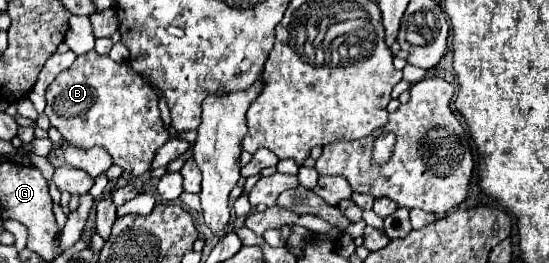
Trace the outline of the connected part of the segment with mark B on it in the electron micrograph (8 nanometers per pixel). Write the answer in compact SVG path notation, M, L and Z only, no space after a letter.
M96 51L76 57L76 61L66 71L56 75L56 79L46 89L44 113L48 115L52 127L56 127L68 143L84 149L86 145L102 145L108 149L116 165L134 175L146 173L152 165L156 149L170 139L170 133L164 127L158 111L158 97L150 85L128 63L114 63L108 55L98 55Z

